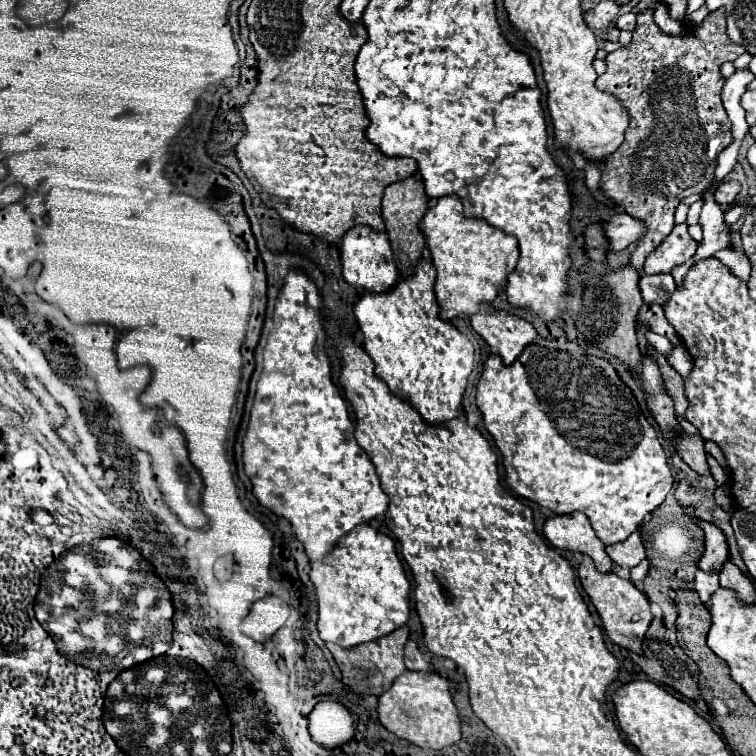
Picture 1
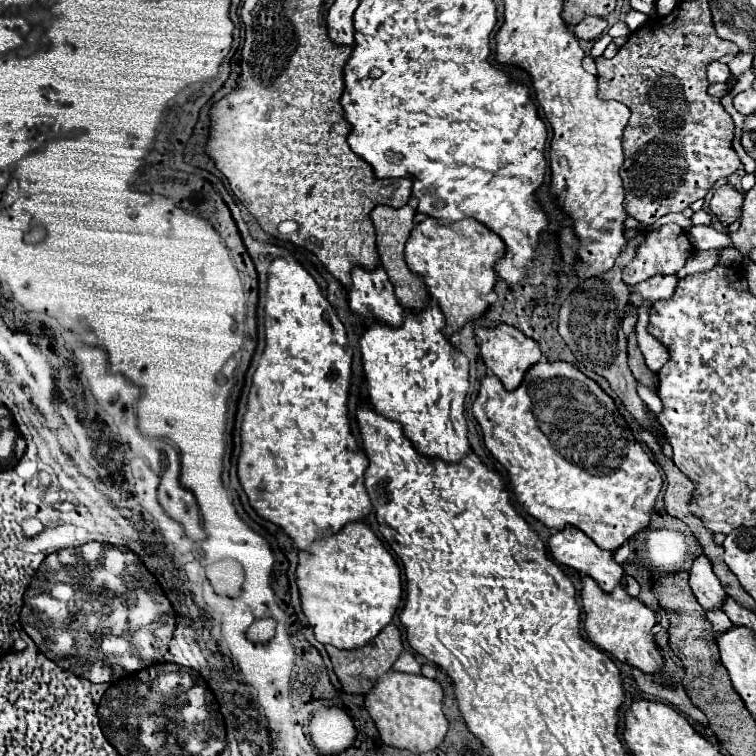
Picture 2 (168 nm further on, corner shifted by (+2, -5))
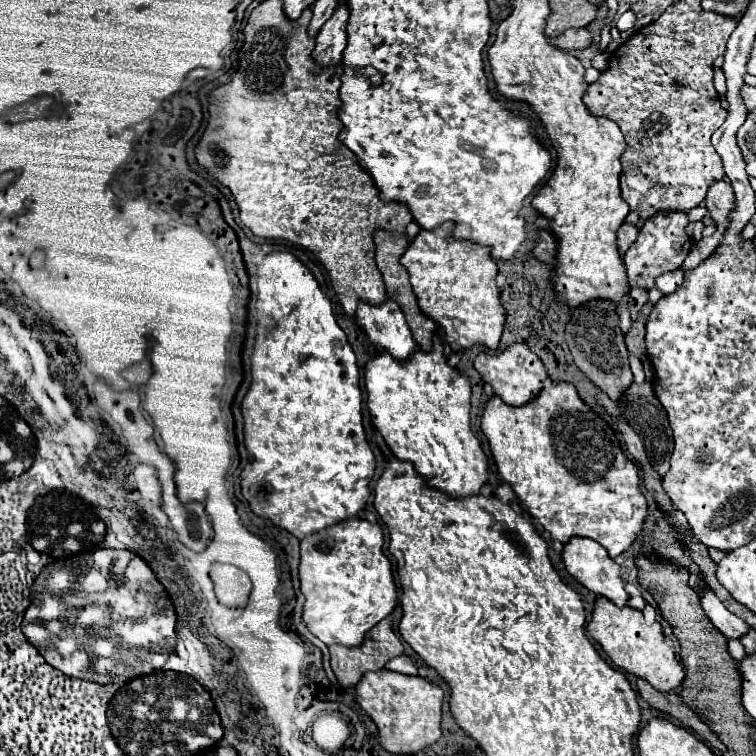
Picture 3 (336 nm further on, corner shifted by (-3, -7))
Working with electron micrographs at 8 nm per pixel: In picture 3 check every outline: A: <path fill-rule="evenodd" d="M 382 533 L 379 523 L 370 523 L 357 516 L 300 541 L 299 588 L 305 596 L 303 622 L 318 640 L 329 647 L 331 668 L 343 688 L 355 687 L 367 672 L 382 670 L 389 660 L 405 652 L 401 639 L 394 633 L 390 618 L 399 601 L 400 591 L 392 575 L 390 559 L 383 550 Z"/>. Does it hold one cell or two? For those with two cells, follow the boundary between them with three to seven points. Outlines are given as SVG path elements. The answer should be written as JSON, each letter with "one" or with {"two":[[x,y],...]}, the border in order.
{"A":{"two":[[389,617],[381,619],[357,645],[332,644],[329,647]]}}

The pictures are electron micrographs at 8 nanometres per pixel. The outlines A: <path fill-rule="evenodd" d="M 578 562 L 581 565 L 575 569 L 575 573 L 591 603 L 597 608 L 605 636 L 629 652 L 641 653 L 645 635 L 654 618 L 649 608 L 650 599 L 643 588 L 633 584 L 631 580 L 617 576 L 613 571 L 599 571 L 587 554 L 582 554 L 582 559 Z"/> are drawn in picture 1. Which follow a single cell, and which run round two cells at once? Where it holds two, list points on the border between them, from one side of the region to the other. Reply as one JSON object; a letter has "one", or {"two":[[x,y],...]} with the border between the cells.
{"A":"one"}

